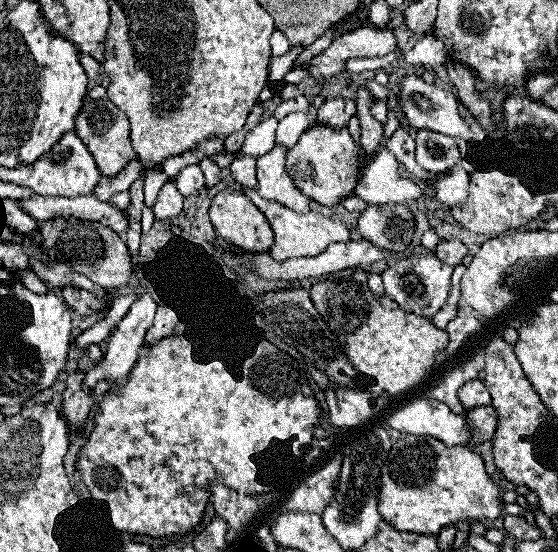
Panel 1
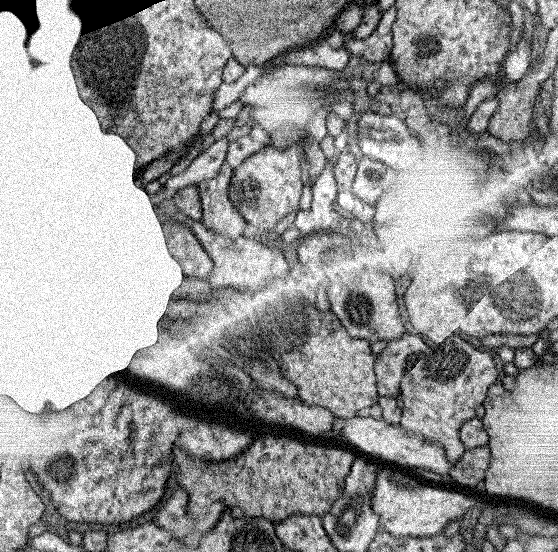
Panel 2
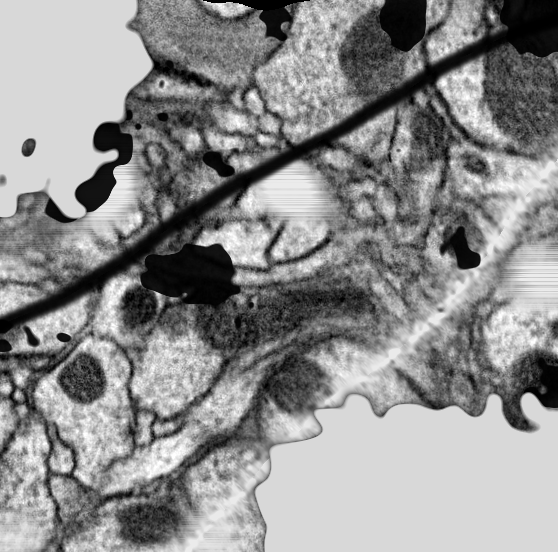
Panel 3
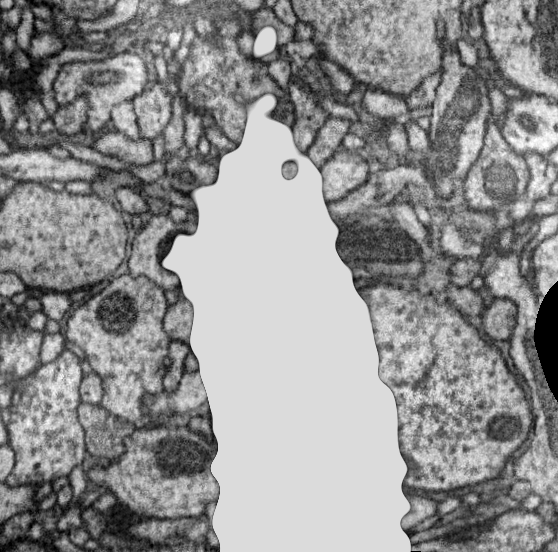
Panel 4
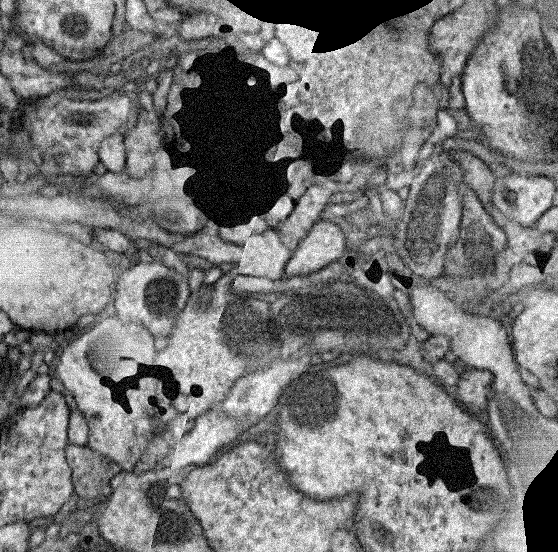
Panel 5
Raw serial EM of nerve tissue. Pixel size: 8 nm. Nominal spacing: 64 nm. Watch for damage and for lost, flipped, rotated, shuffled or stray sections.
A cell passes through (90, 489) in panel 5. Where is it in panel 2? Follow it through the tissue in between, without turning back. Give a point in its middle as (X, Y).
(469, 471)

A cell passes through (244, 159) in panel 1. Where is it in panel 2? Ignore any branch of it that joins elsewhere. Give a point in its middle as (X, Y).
(188, 200)

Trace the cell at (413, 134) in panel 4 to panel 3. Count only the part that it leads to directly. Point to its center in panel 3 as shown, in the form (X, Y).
(385, 201)

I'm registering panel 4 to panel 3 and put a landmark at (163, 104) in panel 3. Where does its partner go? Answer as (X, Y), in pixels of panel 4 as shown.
(194, 9)

